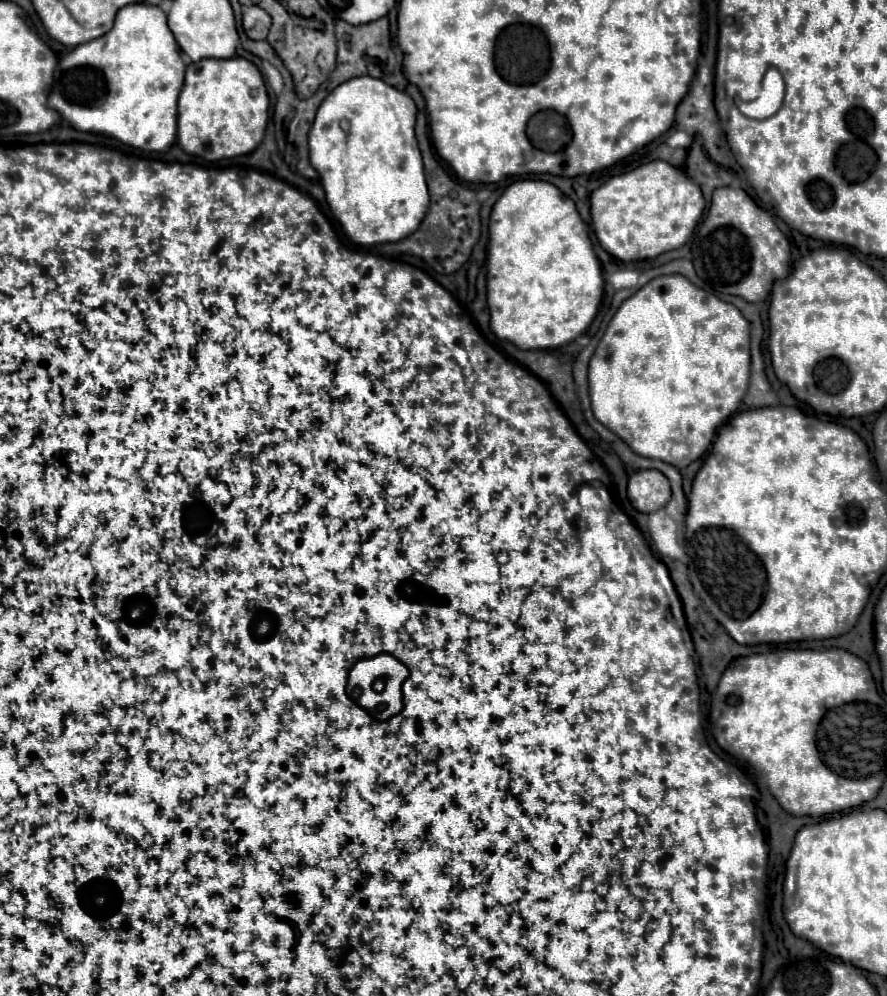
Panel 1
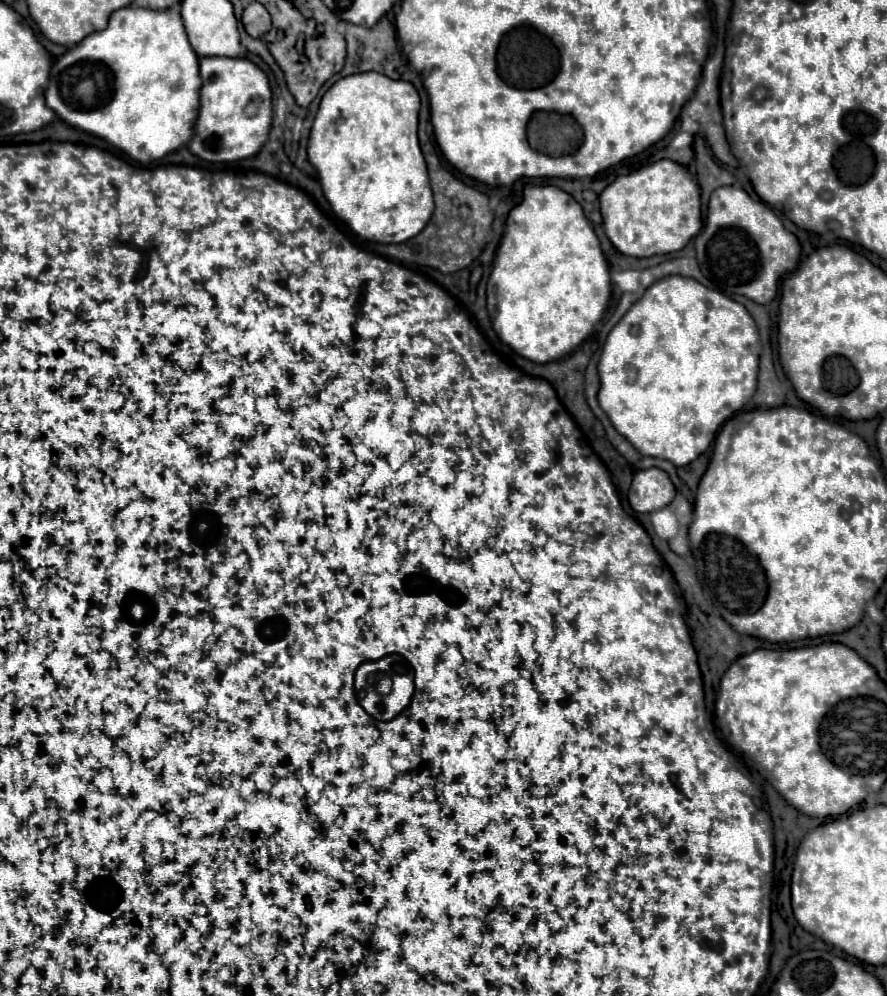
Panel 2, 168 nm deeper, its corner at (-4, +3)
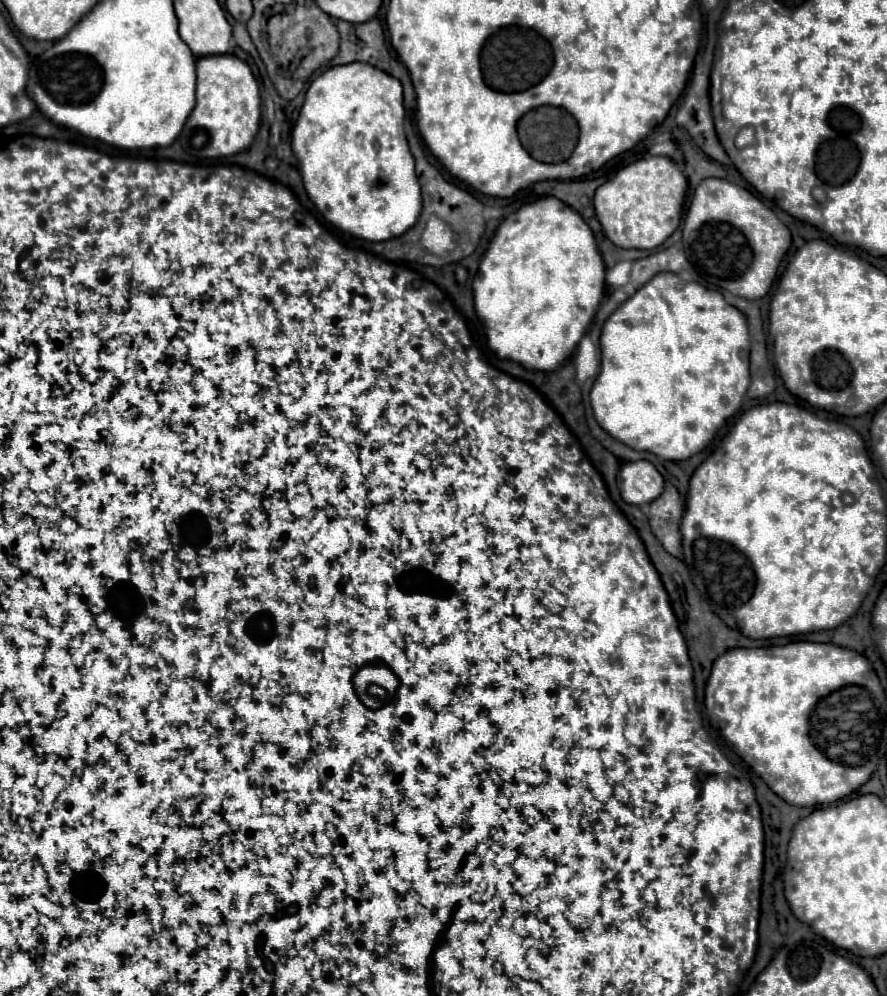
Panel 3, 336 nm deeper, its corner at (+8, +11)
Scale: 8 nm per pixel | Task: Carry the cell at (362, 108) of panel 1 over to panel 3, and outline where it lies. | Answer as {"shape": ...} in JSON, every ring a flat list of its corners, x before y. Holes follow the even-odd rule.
{"shape":[[364,62,328,68,306,92,292,132,292,150,300,162,304,188,310,200,322,216,340,230,356,238,382,242,404,234,416,224,422,210,422,198,414,172,414,158,404,134,404,100,398,78]]}

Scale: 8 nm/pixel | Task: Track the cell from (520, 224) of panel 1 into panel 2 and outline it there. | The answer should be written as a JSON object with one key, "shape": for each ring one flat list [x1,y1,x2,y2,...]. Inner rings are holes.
{"shape":[[526,186,522,202,512,208,488,280,488,314,498,338,526,360,548,364,578,348,603,318,612,295,610,267,598,236,580,204,556,186]]}

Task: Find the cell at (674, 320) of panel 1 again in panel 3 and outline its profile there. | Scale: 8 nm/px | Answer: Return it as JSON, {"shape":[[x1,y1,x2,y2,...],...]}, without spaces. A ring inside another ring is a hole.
{"shape":[[660,272,656,274,650,282,646,282,640,290,636,290,634,296,630,296,618,310,614,310,608,320,602,326,602,334,600,334,600,350,602,350,602,362,600,362,600,374,594,380,592,392,590,392,590,400,592,400,592,410,594,416,598,420,598,424,612,434,616,440,624,442,626,446,634,448,634,450,648,450,652,454,656,454,662,460,686,460,694,454,698,454,700,450,704,450,714,434,724,426,726,418,730,418,742,404,742,398,748,390,750,384,750,372,748,372,748,356,750,356,750,336,748,336,748,326,746,326,746,318,744,314,730,306,724,296,720,292,708,290,706,286,698,282,684,282,674,274,674,272]]}

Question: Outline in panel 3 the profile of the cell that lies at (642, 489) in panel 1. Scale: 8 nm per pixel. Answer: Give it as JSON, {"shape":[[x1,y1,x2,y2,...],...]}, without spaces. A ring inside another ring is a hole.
{"shape":[[648,460,626,462,618,474,620,494,628,504,648,504,662,494,664,478]]}

